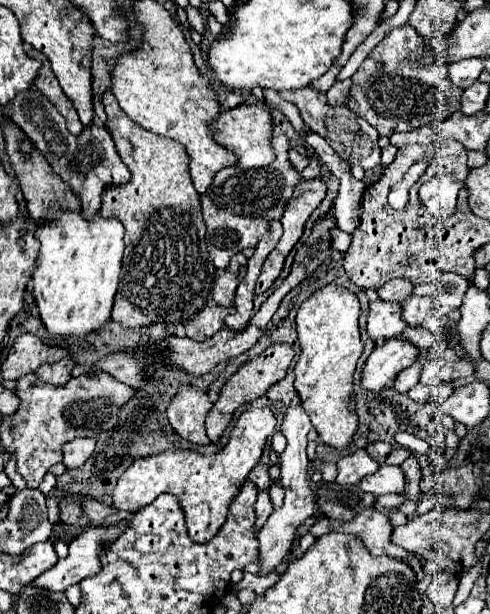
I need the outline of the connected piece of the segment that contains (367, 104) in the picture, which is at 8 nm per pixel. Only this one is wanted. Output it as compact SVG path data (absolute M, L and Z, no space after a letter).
M395 27L363 61L357 73L351 77L349 107L353 107L379 135L391 135L393 131L411 131L427 123L443 121L447 115L459 109L461 89L451 85L447 63L435 61L427 67L417 65L417 59L425 55L425 39L415 35L415 29Z

